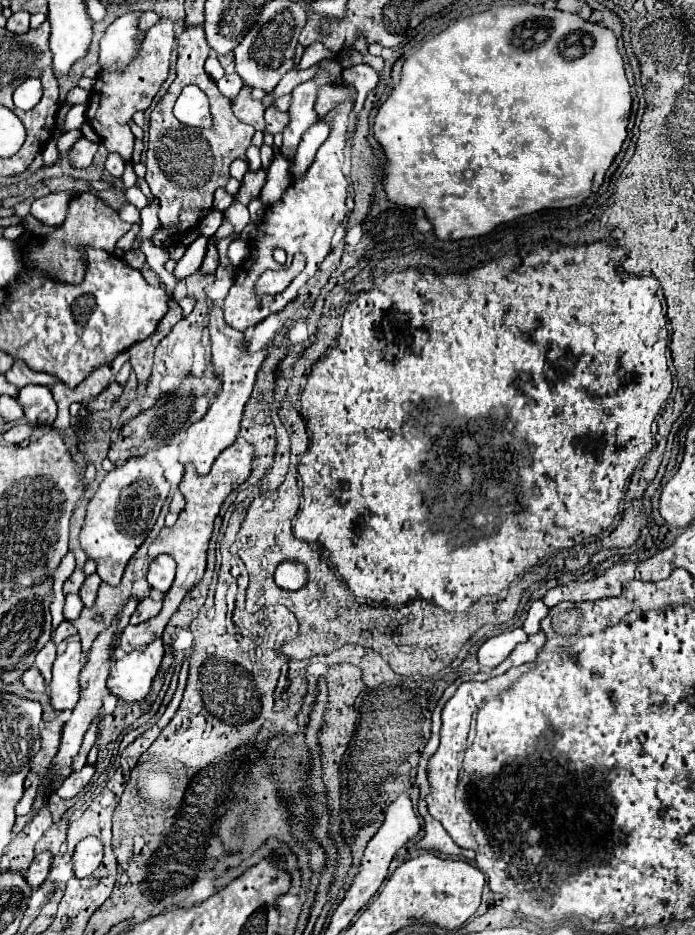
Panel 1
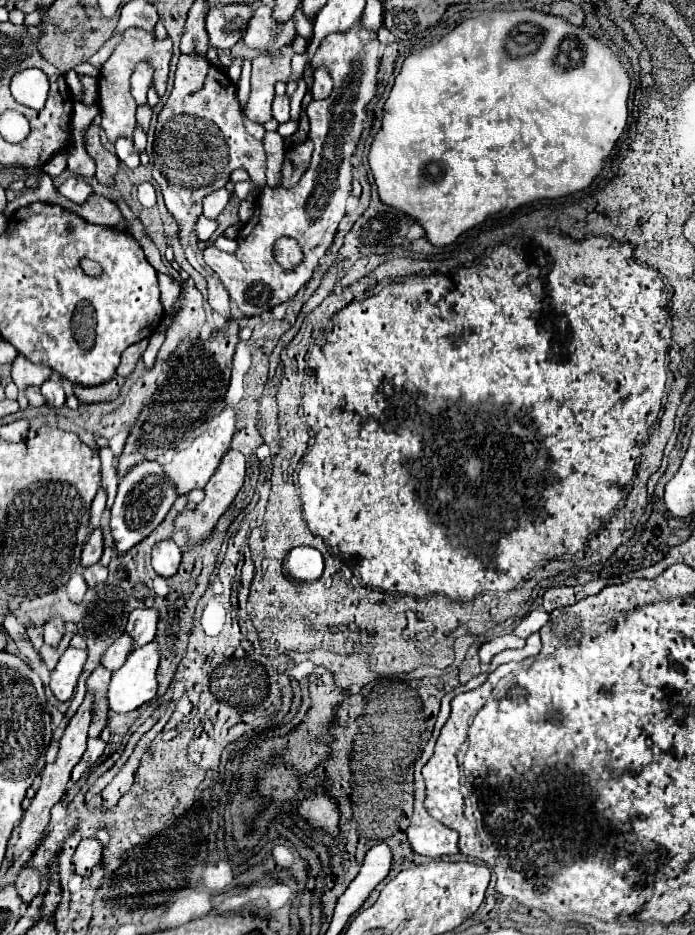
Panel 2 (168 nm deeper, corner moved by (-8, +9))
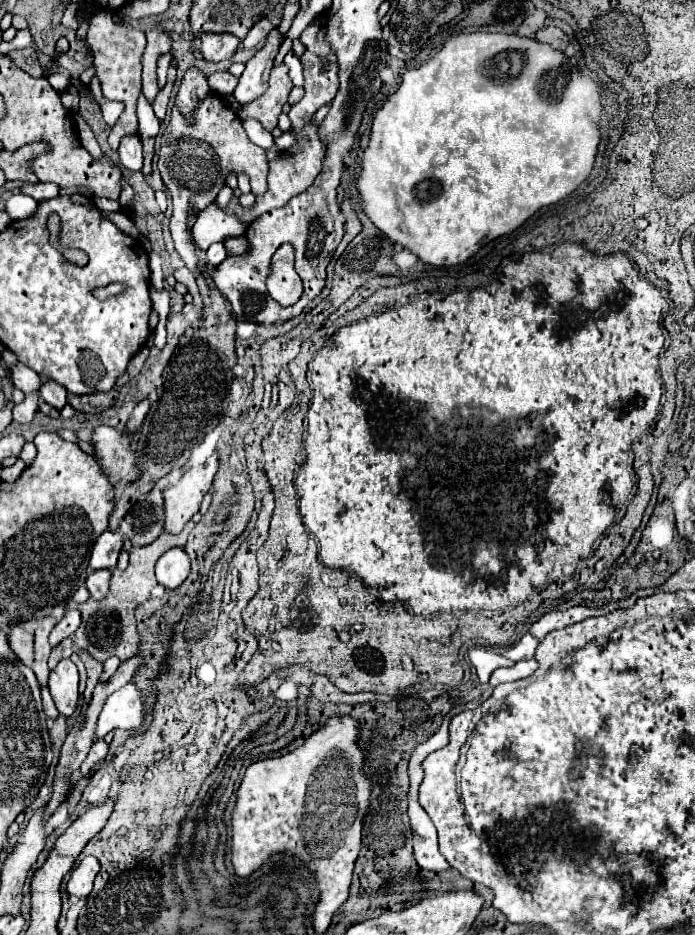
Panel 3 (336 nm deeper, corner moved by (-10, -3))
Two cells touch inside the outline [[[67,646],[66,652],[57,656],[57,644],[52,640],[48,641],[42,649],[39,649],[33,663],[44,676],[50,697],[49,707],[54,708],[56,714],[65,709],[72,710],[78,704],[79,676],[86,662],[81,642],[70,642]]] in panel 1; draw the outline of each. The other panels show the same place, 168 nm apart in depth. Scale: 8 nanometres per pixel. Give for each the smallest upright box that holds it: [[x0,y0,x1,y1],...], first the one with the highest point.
[[33,641,57,686],[48,642,86,714]]

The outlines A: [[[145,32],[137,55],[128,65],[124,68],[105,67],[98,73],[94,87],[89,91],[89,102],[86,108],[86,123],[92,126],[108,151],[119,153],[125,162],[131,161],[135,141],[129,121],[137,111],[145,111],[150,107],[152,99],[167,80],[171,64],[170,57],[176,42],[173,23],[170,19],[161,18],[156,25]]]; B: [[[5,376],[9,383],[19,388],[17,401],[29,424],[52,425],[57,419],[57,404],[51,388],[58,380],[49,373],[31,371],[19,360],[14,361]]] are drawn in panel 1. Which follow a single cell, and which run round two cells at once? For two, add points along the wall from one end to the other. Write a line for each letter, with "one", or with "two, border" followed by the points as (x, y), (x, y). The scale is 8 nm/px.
A: one
B: two, border (19, 388), (28, 384), (42, 384), (50, 388)

